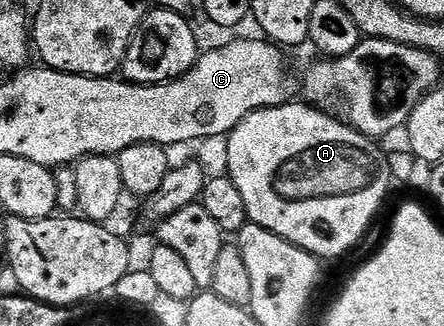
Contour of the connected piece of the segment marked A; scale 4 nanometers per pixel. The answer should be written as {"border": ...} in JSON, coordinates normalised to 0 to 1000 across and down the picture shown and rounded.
{"border":[[[653,316],[646,322],[624,322],[615,334],[586,334],[565,353],[556,353],[538,380],[525,393],[525,405],[514,411],[511,436],[516,448],[507,457],[507,494],[516,503],[511,540],[538,574],[538,598],[547,598],[547,623],[556,632],[556,660],[568,687],[592,696],[619,721],[628,721],[640,739],[651,739],[660,752],[671,752],[676,764],[689,764],[716,794],[730,788],[768,788],[784,764],[795,764],[813,739],[813,724],[831,702],[831,687],[840,678],[840,663],[858,641],[858,626],[867,617],[867,601],[876,592],[881,546],[876,531],[874,479],[869,460],[858,460],[847,429],[838,420],[822,420],[797,396],[793,383],[739,344],[725,340],[694,316]]]}

